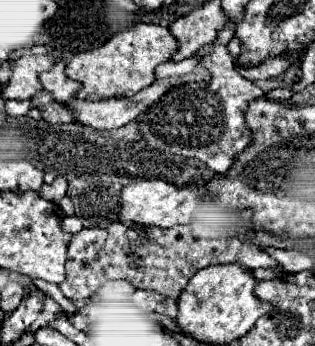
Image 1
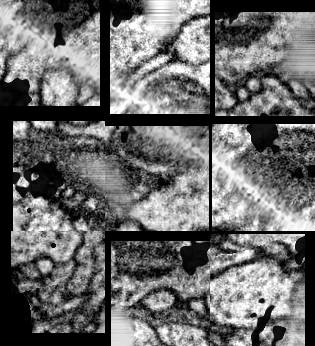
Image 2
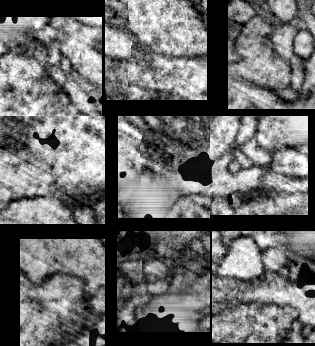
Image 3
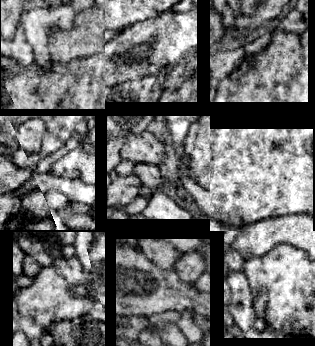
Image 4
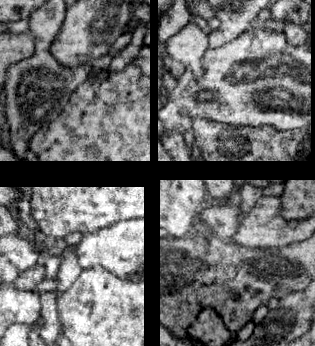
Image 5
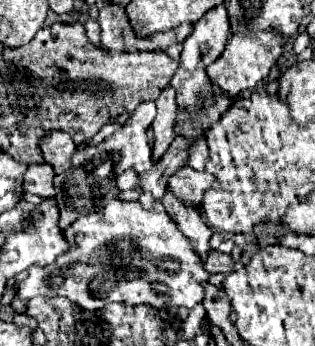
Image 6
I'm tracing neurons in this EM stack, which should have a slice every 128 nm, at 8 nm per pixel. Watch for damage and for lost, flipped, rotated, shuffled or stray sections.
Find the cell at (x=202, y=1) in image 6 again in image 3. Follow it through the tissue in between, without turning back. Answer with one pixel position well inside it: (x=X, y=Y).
(x=168, y=24)

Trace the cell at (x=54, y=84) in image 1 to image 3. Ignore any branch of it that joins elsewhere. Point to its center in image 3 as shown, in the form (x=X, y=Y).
(x=222, y=131)

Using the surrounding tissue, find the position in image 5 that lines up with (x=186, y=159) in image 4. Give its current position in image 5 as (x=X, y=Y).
(x=17, y=193)

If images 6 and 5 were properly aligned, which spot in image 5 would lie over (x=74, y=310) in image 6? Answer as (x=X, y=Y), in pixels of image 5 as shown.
(x=227, y=124)

